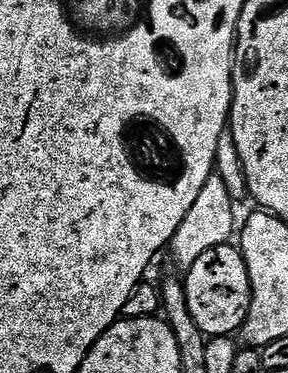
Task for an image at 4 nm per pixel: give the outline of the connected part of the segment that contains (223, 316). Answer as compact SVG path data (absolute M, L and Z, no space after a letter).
M227 242L202 253L202 257L187 268L183 281L190 317L194 317L194 325L198 325L206 337L232 337L243 328L252 304L252 286L239 246Z

